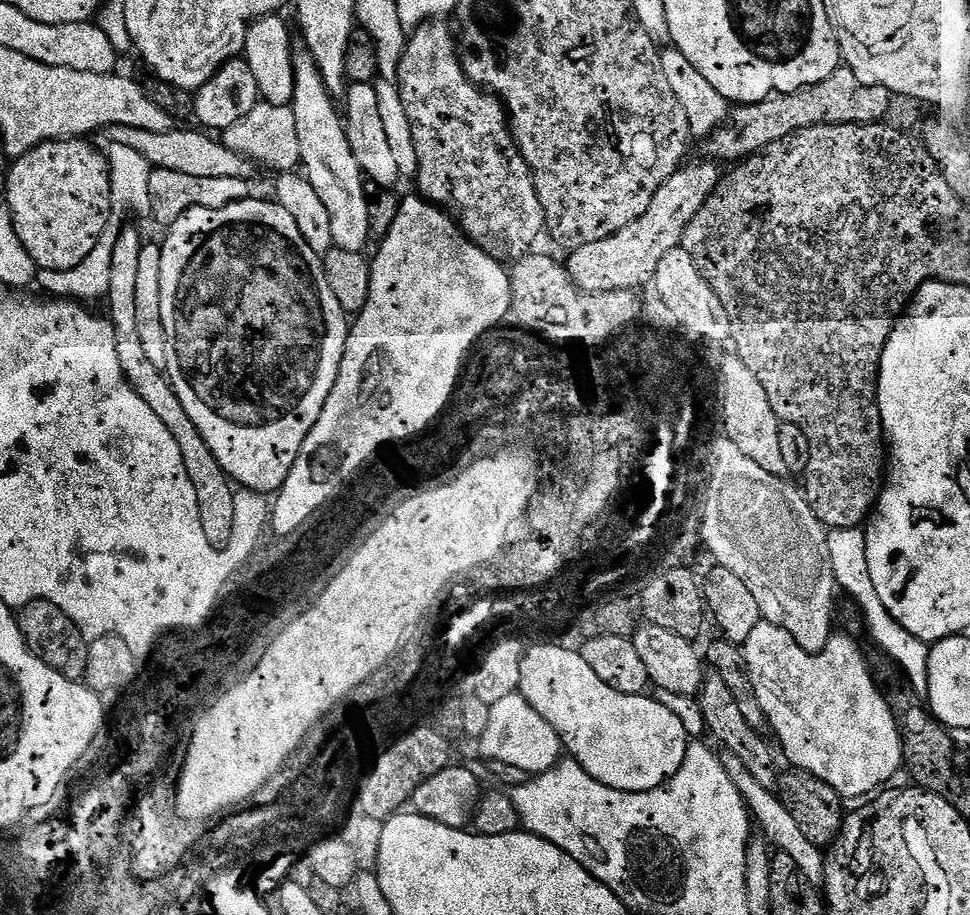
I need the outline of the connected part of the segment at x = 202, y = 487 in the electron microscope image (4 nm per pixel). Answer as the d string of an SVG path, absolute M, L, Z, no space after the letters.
M125 226L115 243L111 259L110 288L106 295L108 302L107 315L114 326L116 345L118 346L118 360L124 371L128 384L162 418L162 424L174 434L178 448L182 450L182 458L186 462L186 474L190 474L190 482L194 482L194 490L198 490L198 510L202 514L202 530L206 530L206 539L210 546L225 549L230 542L234 529L234 498L237 489L234 481L224 473L218 458L214 458L214 450L206 446L206 438L190 422L190 414L186 414L186 406L178 398L171 379L160 373L160 368L155 364L153 353L147 352L142 347L142 338L138 338L138 330L134 320L134 294L138 283L138 257L142 254L146 240L140 237L140 232L133 226Z

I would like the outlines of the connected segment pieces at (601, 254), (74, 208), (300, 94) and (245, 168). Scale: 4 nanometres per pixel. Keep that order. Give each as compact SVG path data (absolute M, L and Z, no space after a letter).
M688 162L677 168L673 176L658 186L658 194L650 198L646 214L630 222L630 226L622 226L622 230L610 234L610 238L586 242L586 246L578 246L567 253L568 274L580 291L636 292L655 281L658 262L662 262L670 250L683 245L686 226L690 226L694 214L702 210L706 198L710 198L712 191L721 182L721 165L716 162L703 163Z
M84 138L75 140L48 140L45 144L39 144L34 150L30 150L24 156L19 157L9 167L8 170L8 190L6 193L6 203L12 211L14 218L14 230L18 230L18 238L22 238L22 246L26 246L26 250L30 254L30 258L34 258L37 269L49 268L54 271L70 270L74 266L78 266L83 260L90 256L90 252L94 250L98 244L99 238L106 229L107 220L112 216L112 203L110 202L110 174L108 173L108 162L103 151L100 152L96 148L88 145L89 141Z
M300 50L292 57L294 62L294 98L290 107L298 121L298 146L302 146L300 163L303 175L307 176L310 186L318 190L322 203L330 214L330 227L334 233L334 245L342 250L364 252L369 247L368 217L369 193L364 192L366 177L360 171L358 158L350 150L346 138L344 121L338 111L337 101L326 90L326 82L307 50Z
M114 126L107 129L106 138L108 144L127 146L130 150L138 150L146 162L150 162L153 168L162 170L175 170L177 174L191 174L193 178L246 178L253 179L257 175L257 165L247 160L242 154L230 150L215 135L204 130L197 130L195 127L173 126L169 132L155 132L154 130L138 130L134 126Z

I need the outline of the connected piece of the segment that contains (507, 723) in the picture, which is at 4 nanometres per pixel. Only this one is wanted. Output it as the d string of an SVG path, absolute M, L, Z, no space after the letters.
M519 694L501 698L490 705L490 722L486 722L486 730L478 738L478 744L488 760L507 762L530 774L547 772L562 756L560 736L554 726L550 726L550 722L546 722L546 718L542 718L542 714Z

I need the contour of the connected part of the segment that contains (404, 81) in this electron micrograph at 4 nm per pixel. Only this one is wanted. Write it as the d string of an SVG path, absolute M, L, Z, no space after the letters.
M429 22L411 33L404 46L395 83L400 89L402 106L406 108L406 118L412 123L412 141L418 156L414 183L420 187L417 188L419 195L431 204L451 210L460 231L483 252L490 254L490 258L515 262L529 255L535 249L532 247L540 232L542 236L546 228L542 202L538 202L529 169L519 166L512 172L510 160L519 161L521 154L506 123L505 109L499 99L485 94L464 73L453 29L451 32L444 22Z

